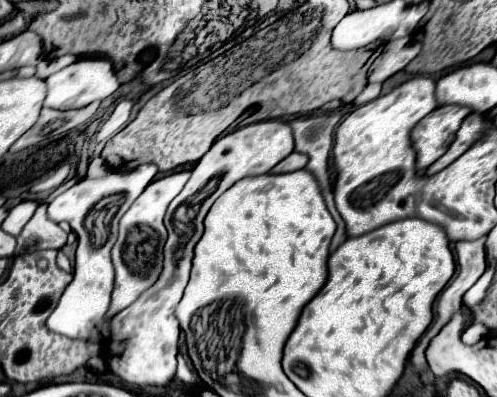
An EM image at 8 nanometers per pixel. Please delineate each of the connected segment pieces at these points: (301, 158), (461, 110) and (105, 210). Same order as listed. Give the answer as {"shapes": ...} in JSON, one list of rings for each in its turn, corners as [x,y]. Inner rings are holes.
{"shapes":[[[[292,153],[288,155],[288,159],[284,159],[284,163],[280,163],[280,167],[274,167],[270,173],[290,173],[296,169],[304,169],[304,165],[306,165],[306,155]]],[[[436,107],[412,129],[410,139],[416,151],[416,169],[428,169],[438,157],[442,157],[452,143],[462,121],[472,111],[468,107]]],[[[140,165],[126,173],[110,173],[98,179],[84,179],[78,189],[84,189],[78,205],[78,213],[70,219],[72,231],[78,235],[74,279],[64,289],[56,309],[46,319],[46,327],[52,333],[60,333],[72,339],[92,339],[108,341],[108,319],[104,313],[110,305],[110,293],[114,285],[114,267],[110,261],[110,249],[116,243],[118,219],[128,211],[134,199],[144,191],[144,187],[156,177],[156,165]]]]}

